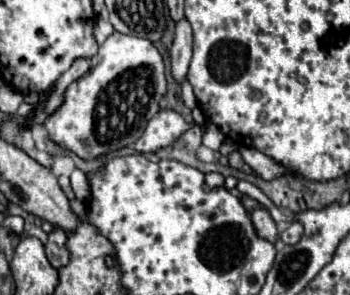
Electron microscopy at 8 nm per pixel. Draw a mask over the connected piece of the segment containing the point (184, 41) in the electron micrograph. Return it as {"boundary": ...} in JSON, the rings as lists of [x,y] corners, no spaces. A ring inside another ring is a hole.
{"boundary":[[[186,17],[176,23],[176,35],[170,49],[170,69],[172,77],[180,83],[188,73],[188,65],[192,59],[192,29]]]}

